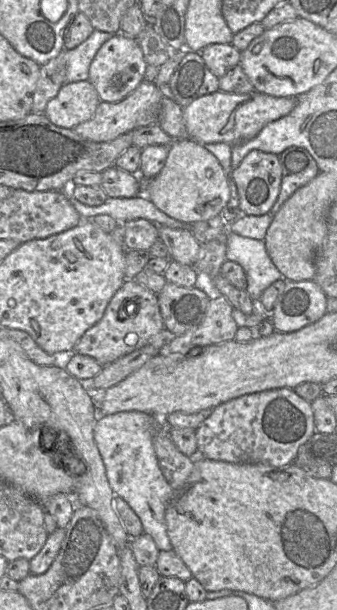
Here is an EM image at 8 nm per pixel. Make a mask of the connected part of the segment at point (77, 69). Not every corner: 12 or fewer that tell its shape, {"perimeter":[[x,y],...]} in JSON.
{"perimeter":[[93,30],[66,50],[65,84],[86,81],[99,48],[114,34]]}

